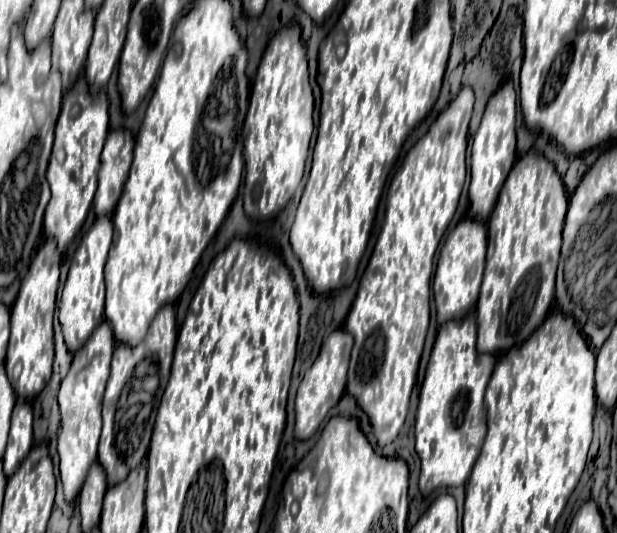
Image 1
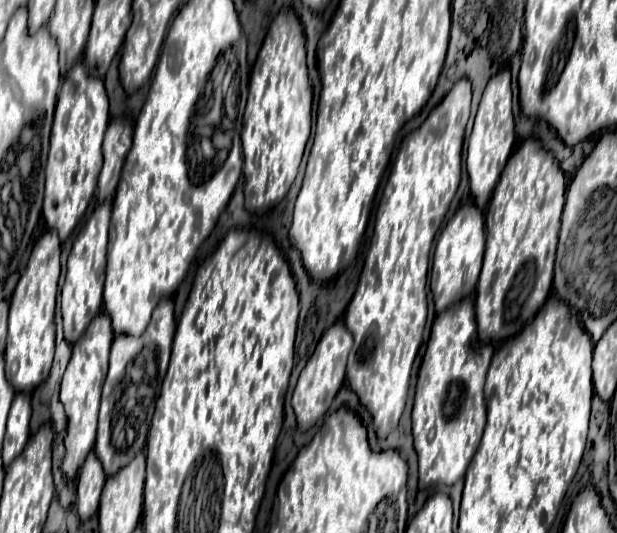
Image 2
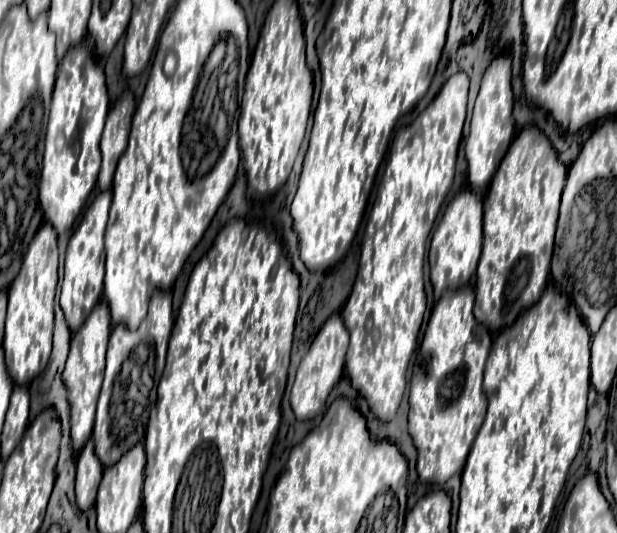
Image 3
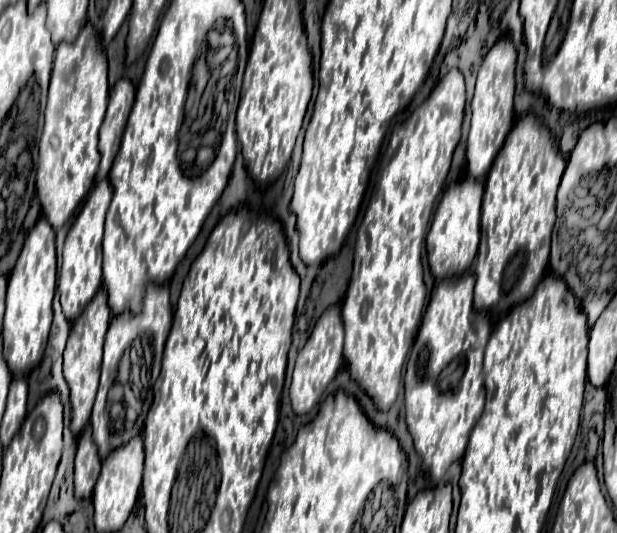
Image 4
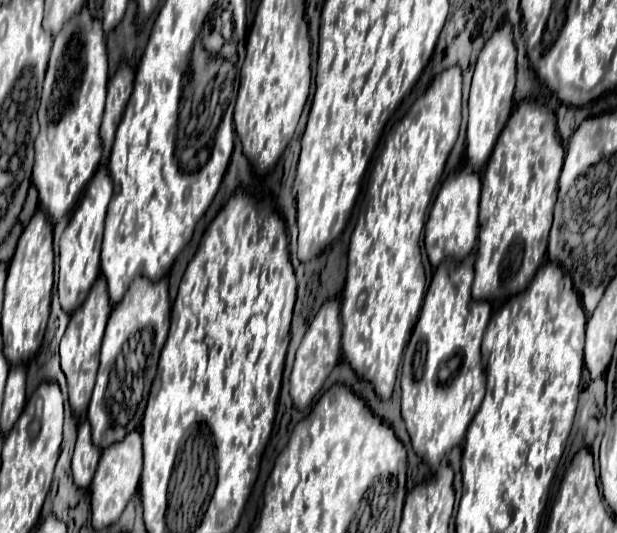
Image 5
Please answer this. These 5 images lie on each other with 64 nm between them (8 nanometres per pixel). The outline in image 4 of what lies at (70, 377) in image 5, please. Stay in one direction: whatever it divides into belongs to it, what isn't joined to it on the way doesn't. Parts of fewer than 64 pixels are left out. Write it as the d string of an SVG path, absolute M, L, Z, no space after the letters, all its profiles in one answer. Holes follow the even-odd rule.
M104 288L98 290L88 308L80 314L80 318L72 324L70 338L64 350L64 378L70 386L70 402L72 402L72 434L78 438L80 432L90 424L92 404L96 398L96 388L100 382L100 366L102 366L102 346L104 336L110 326L110 308Z

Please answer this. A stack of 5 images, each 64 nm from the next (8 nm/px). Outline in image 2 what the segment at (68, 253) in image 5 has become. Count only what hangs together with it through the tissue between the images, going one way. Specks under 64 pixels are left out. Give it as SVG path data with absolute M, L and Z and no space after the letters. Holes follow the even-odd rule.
M110 202L100 204L86 226L74 240L70 258L68 258L68 272L66 282L60 292L60 310L64 320L64 338L68 344L80 340L86 332L88 324L100 314L102 310L102 290L104 290L104 270L106 270L106 248L108 248L108 228L110 228Z

